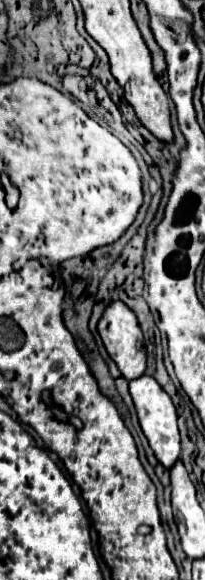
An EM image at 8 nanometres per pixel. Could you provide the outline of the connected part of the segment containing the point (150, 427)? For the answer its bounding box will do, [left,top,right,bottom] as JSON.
[129,376,181,470]

